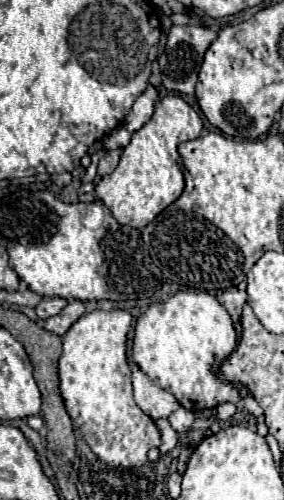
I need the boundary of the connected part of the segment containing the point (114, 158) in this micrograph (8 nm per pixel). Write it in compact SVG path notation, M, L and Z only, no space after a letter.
M110 149L110 151L102 153L100 163L98 163L98 177L110 175L116 169L116 165L120 161L120 153L122 153L122 149Z

